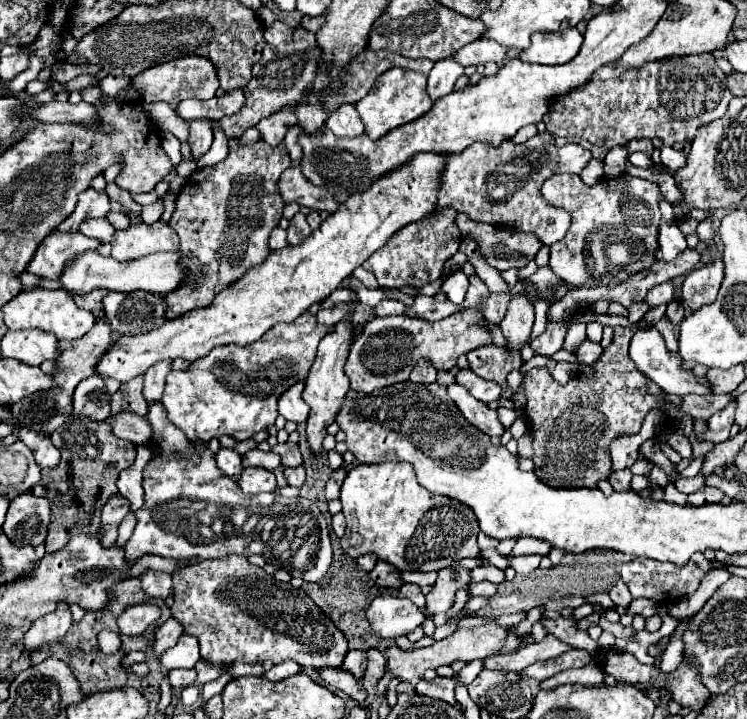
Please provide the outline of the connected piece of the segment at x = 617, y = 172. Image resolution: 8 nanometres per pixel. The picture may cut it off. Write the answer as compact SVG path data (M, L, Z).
M618 145L618 147L610 149L606 159L604 159L604 177L612 179L612 177L620 177L622 173L626 173L628 157L630 157L630 153L626 151L624 145Z

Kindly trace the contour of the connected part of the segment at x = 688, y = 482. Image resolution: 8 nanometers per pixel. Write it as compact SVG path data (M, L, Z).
M696 475L696 477L692 477L692 479L678 479L678 481L676 481L676 489L678 489L680 493L686 493L686 495L696 493L702 485L704 485L704 475Z

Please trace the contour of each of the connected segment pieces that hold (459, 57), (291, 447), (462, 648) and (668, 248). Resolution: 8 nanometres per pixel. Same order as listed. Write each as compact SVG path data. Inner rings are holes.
M478 39L466 47L462 47L454 59L458 63L462 63L464 67L468 65L484 65L488 61L494 61L494 63L504 63L506 61L506 53L508 53L508 47L492 41L492 39Z
M278 443L272 447L274 453L278 453L282 457L282 465L284 467L298 467L302 465L302 455L296 443Z
M488 623L488 625L480 625L480 627L466 627L466 629L460 627L460 629L456 629L454 635L450 635L450 637L442 639L442 641L436 641L430 647L422 647L422 649L402 651L400 647L392 645L386 651L386 657L390 657L390 661L388 661L388 673L392 673L394 677L402 677L404 681L416 685L418 681L422 681L426 669L436 669L440 665L452 665L454 661L470 663L474 659L492 657L494 653L498 653L502 649L506 637L508 637L508 629L506 627L502 627L498 623Z
M662 197L660 199L660 211L662 211L662 221L660 221L660 257L664 261L672 261L674 257L678 257L688 245L684 239L684 233L678 229L678 225L674 225L672 221L672 205Z

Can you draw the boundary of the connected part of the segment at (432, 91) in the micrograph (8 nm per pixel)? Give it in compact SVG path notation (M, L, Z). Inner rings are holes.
M442 59L434 63L428 75L428 95L432 97L432 101L448 95L462 73L464 73L464 67L458 65L454 59Z

